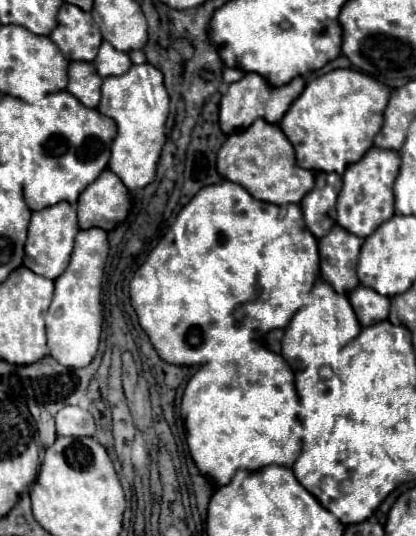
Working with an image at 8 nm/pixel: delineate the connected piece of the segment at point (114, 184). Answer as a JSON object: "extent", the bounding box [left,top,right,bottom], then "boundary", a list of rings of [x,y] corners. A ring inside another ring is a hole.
{"extent":[79,170,129,232],"boundary":[[[103,170],[103,174],[79,196],[79,228],[87,230],[97,226],[109,232],[127,218],[129,206],[129,190],[119,176],[111,170]]]}

